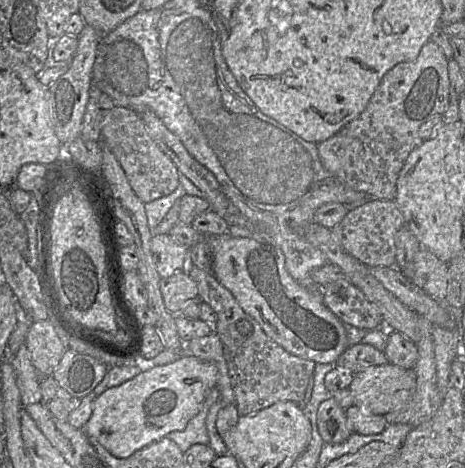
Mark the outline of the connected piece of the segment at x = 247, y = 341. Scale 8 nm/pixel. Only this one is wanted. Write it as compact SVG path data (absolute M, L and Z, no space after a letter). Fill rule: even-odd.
M188 265L187 272L197 284L199 298L216 313L214 330L222 342L238 414L248 415L278 401L306 403L312 394L312 374L316 363L287 352L271 340L212 272L195 265Z

